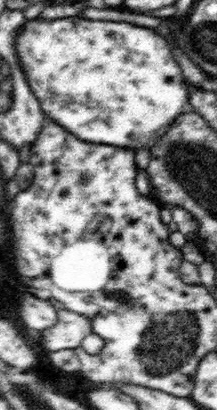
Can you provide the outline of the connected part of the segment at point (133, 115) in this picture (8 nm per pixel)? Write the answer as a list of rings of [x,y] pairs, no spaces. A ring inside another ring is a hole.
[[[63,18],[63,20],[29,20],[25,22],[25,26],[21,27],[19,34],[16,36],[16,52],[17,60],[22,68],[28,84],[33,88],[33,94],[37,100],[41,100],[41,109],[47,120],[55,120],[56,124],[61,124],[63,128],[71,134],[75,134],[79,140],[85,140],[92,144],[109,144],[109,146],[121,146],[121,148],[141,148],[141,146],[153,146],[157,142],[157,138],[169,128],[169,124],[175,120],[175,116],[179,116],[181,112],[185,112],[185,108],[191,110],[189,104],[189,92],[181,68],[177,66],[177,62],[173,62],[173,56],[169,52],[168,41],[161,36],[157,36],[151,28],[143,28],[143,26],[133,26],[133,24],[125,24],[125,22],[103,22],[103,20],[85,20],[85,18]]]

